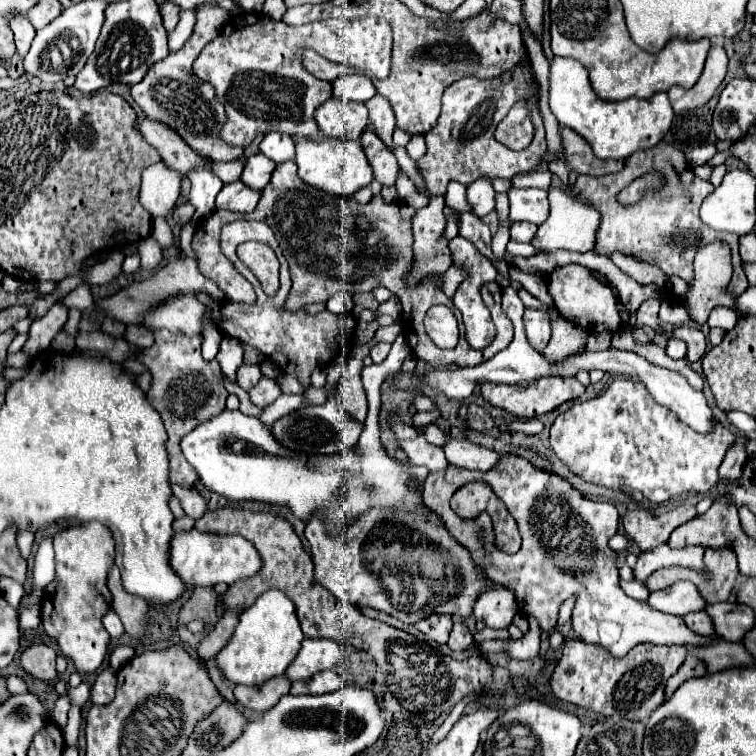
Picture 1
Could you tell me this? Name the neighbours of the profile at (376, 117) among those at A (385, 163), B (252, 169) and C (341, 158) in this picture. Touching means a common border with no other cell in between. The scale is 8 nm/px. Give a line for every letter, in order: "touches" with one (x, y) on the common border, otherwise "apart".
A: touches (378, 137)
B: apart
C: apart

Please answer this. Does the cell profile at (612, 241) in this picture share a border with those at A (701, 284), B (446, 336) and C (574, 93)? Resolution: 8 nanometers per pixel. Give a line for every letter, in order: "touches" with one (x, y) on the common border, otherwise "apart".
A: touches (702, 246)
B: apart
C: touches (644, 149)

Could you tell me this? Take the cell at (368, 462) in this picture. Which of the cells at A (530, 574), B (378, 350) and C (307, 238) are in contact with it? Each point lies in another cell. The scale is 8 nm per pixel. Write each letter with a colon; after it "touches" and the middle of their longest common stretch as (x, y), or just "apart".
A: touches (421, 489)
B: touches (386, 356)
C: touches (408, 343)

